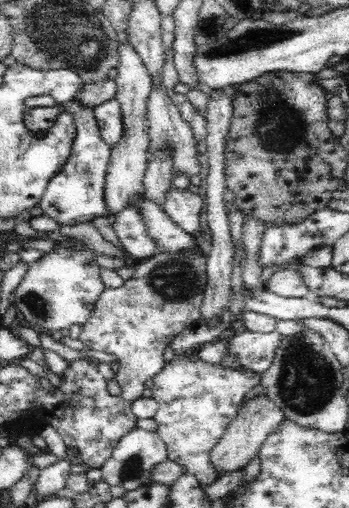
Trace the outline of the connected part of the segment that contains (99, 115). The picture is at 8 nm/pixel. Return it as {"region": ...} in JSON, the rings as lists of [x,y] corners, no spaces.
{"region":[[[116,97],[93,108],[102,139],[114,149],[124,137],[124,118],[122,105]]]}

